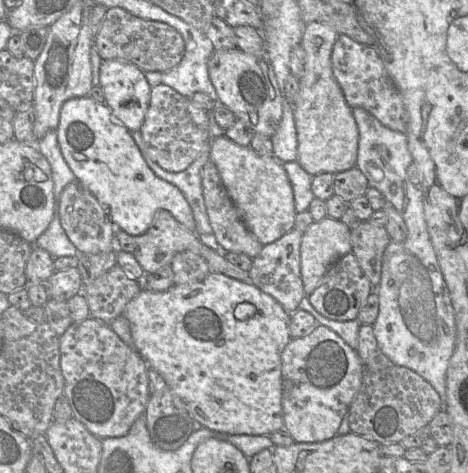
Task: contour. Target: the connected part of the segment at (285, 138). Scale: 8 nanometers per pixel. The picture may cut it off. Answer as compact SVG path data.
M285 99L283 113L276 132L270 137L273 155L280 162L293 162L297 160L297 135L292 113L293 105Z

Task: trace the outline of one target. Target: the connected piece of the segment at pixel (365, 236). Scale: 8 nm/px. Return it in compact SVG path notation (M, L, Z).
M359 221L351 228L352 253L373 287L381 280L382 258L391 238L384 226Z

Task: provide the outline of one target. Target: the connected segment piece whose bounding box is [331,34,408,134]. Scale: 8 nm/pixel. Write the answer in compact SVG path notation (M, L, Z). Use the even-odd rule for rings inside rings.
M338 34L332 48L331 66L350 108L363 108L385 127L406 134L408 111L404 100L373 47L356 42L344 34Z

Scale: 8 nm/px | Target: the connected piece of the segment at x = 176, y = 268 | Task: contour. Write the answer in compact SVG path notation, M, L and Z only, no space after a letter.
M191 251L176 254L170 266L174 273L174 285L199 282L210 273L210 268L205 259Z

